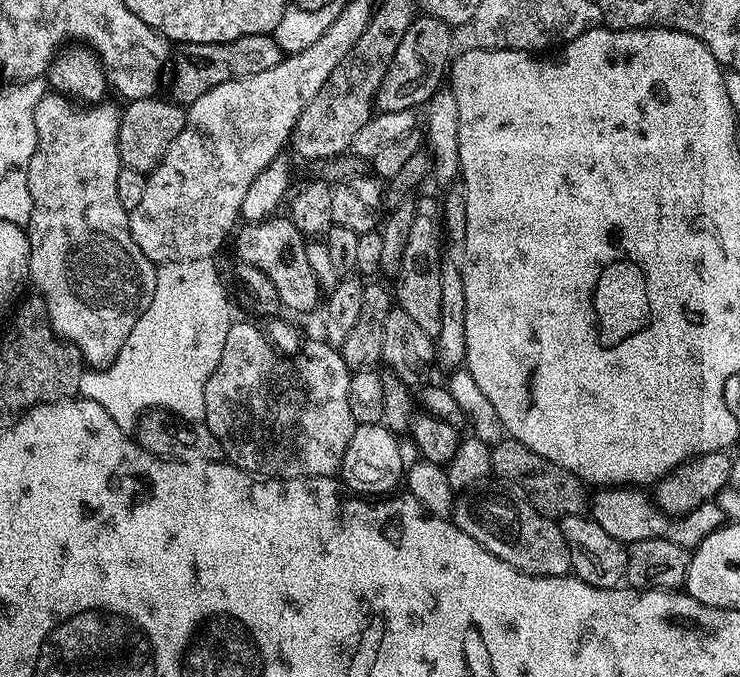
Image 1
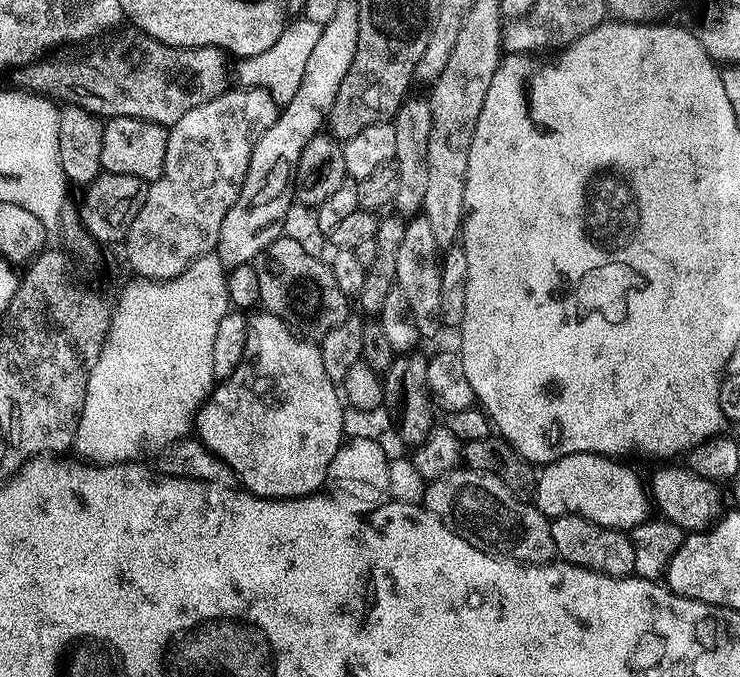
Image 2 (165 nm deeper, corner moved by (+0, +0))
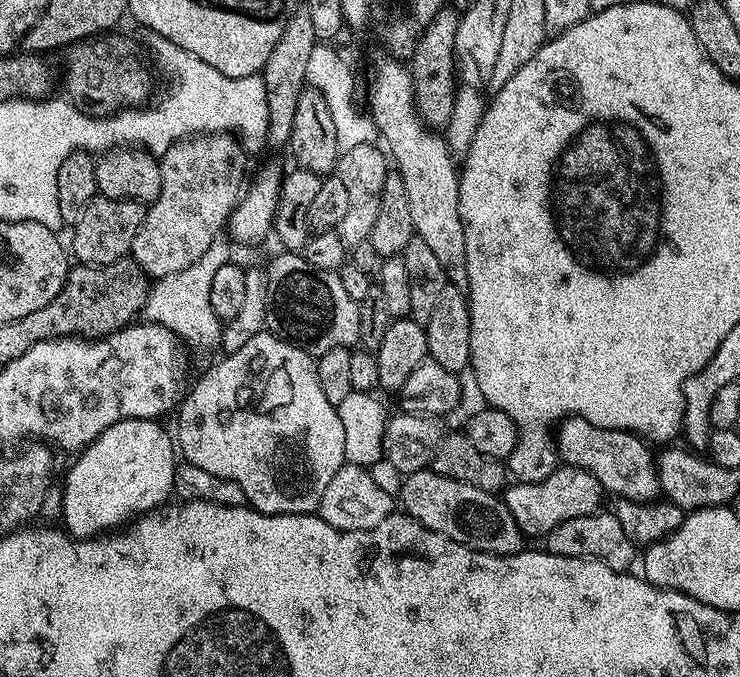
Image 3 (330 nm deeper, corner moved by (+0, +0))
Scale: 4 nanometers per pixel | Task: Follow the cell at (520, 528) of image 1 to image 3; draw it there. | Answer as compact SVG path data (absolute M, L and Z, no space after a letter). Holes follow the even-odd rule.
M425 470L410 472L404 477L404 485L398 497L404 503L403 511L407 515L476 552L489 552L495 556L512 556L516 552L525 551L526 537L521 532L518 522L514 522L514 514L495 492L478 490L478 486L470 486L461 480L446 478L442 474Z

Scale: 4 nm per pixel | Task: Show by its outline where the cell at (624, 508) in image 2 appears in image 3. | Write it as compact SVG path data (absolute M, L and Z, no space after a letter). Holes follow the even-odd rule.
M557 466L550 475L533 484L513 483L504 489L502 499L525 537L544 538L554 526L570 518L582 518L601 511L603 504L600 503L606 499L606 493L594 474L581 468Z

